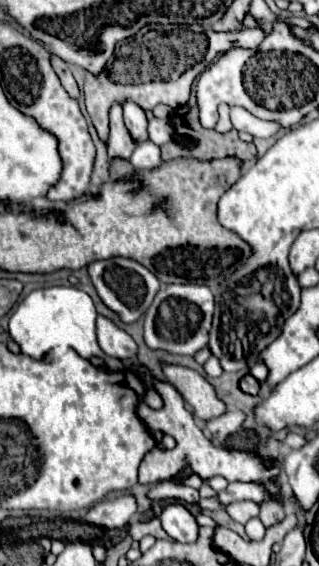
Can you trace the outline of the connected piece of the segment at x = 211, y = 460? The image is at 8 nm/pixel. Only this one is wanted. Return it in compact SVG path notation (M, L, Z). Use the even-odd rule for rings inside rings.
M140 366L142 374L146 380L152 380L156 386L156 392L162 396L164 400L164 408L162 410L152 410L146 404L138 404L136 414L138 418L154 432L164 432L170 434L176 440L174 450L164 450L160 452L160 458L144 458L142 464L146 464L148 468L144 468L144 472L148 474L140 474L138 480L140 484L150 484L150 482L160 482L160 480L170 480L180 468L190 466L202 480L210 480L212 476L224 476L228 482L256 482L262 484L266 488L266 492L270 494L272 500L282 502L284 494L282 494L282 464L280 460L272 460L270 464L258 454L258 452L246 452L246 450L228 449L218 447L212 444L211 440L202 434L202 430L196 426L192 412L186 408L184 400L180 398L178 390L168 384L168 382L158 382L154 380L148 370L144 366ZM186 456L190 456L190 460L186 460Z

